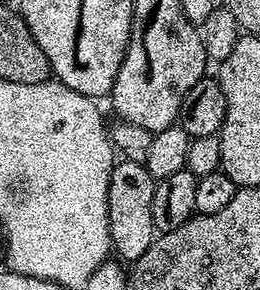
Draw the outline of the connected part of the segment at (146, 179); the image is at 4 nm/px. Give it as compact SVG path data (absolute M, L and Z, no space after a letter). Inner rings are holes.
M123 159L113 164L108 184L108 226L112 249L121 262L135 263L158 236L154 227L154 214L150 212L150 206L154 204L156 182L157 178L150 175L144 164Z

